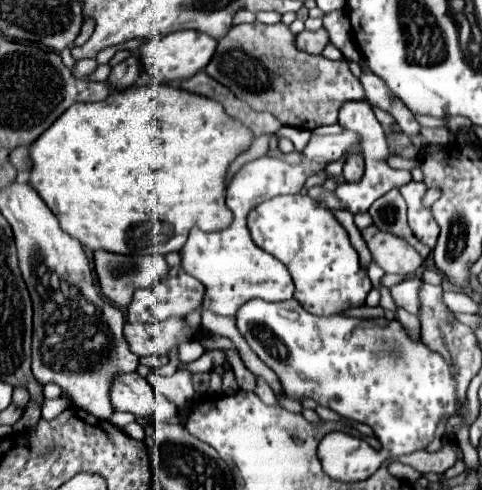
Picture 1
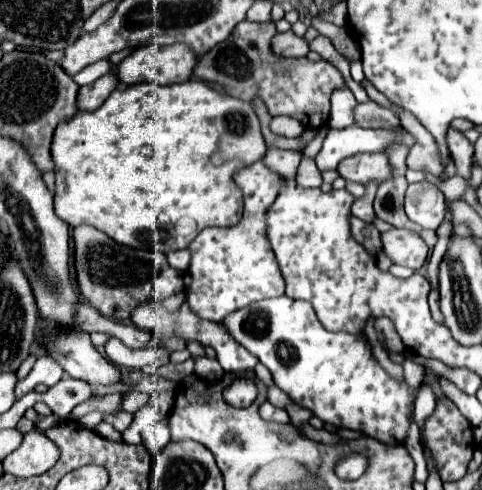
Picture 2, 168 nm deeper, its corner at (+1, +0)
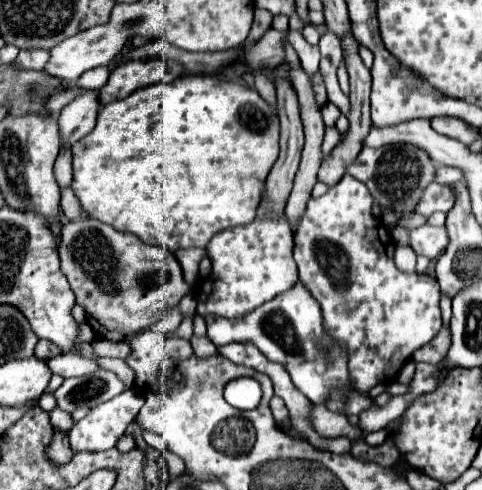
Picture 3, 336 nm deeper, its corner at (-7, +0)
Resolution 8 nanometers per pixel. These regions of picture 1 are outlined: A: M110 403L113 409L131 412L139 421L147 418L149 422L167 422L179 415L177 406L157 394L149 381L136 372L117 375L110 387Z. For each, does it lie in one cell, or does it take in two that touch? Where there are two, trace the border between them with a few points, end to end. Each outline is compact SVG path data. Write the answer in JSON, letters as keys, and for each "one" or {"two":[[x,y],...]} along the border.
{"A":"one"}

